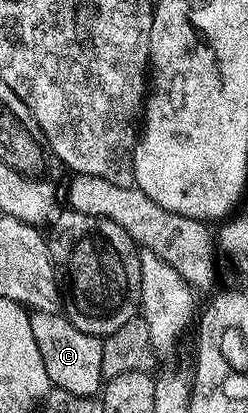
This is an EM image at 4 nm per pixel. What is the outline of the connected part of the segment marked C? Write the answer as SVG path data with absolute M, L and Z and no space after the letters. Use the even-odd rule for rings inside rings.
M33 312L31 319L34 343L38 343L38 351L42 351L42 363L46 363L46 375L53 386L79 397L96 397L106 380L102 371L103 340L78 331L78 327L74 327L63 312Z

